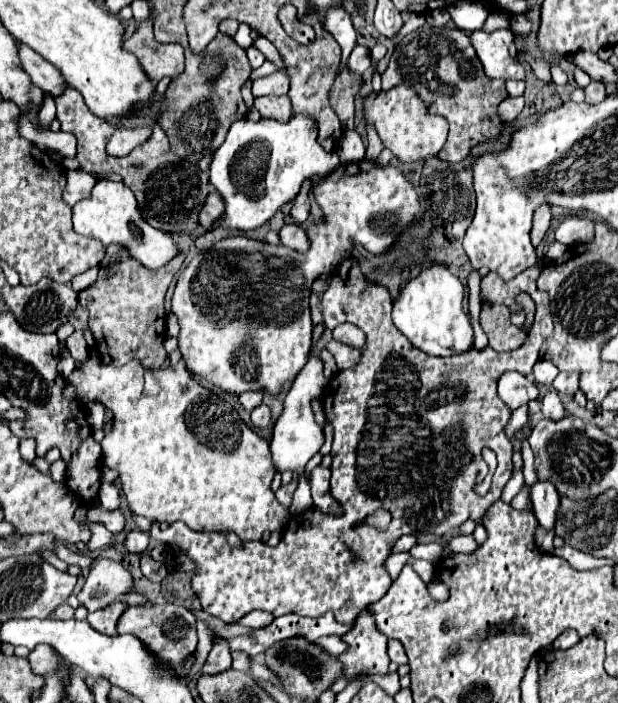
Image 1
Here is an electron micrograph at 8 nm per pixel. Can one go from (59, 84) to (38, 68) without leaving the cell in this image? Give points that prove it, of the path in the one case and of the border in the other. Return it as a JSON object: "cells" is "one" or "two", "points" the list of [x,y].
{"cells":"one","points":[[49,74]]}

